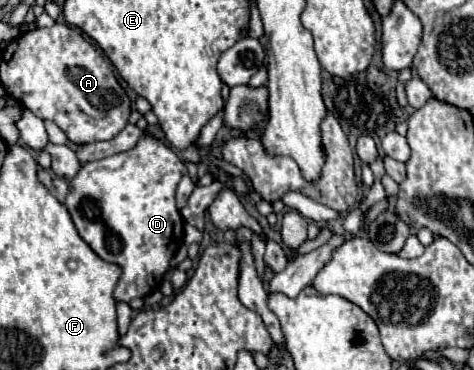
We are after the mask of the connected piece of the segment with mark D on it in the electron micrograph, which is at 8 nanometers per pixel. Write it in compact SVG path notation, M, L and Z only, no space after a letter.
M143 132L139 142L127 150L113 154L105 160L87 162L81 166L77 176L69 180L69 194L65 206L73 218L73 224L79 236L91 246L91 250L101 256L105 262L113 262L121 266L123 274L115 288L115 300L129 302L131 298L145 298L155 292L171 264L171 258L177 254L183 242L183 218L179 214L175 192L179 180L187 174L185 164L179 156L169 150L161 140L157 140L151 132Z

